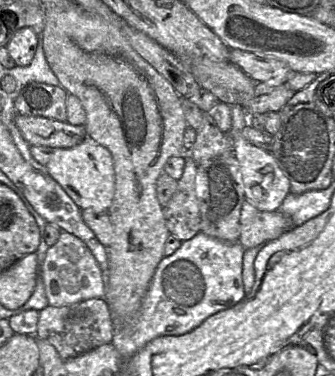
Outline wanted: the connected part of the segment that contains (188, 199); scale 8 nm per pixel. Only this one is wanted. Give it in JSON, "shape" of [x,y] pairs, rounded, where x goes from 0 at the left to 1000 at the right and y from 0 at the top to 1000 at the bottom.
{"shape":[[[552,412],[543,471],[507,535],[484,553],[504,620],[540,644],[573,636],[597,617],[594,540],[582,505],[591,439]]]}

